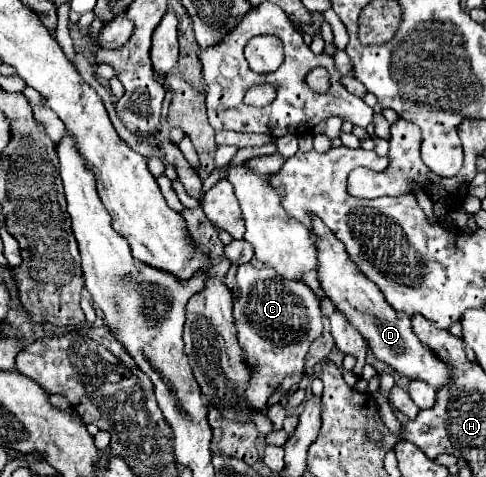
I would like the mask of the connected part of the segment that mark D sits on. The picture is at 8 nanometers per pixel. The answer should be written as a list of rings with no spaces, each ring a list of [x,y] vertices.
[[[312,217],[312,233],[310,233],[316,253],[318,253],[318,267],[316,267],[316,279],[320,281],[322,291],[326,297],[334,303],[338,311],[346,315],[346,319],[360,331],[360,335],[368,341],[368,347],[372,349],[374,357],[394,371],[406,375],[408,379],[420,379],[430,383],[434,389],[440,389],[450,383],[452,371],[444,361],[440,361],[428,347],[424,347],[418,337],[412,331],[410,317],[404,313],[394,311],[380,289],[366,279],[358,267],[348,259],[348,253],[344,245],[328,231],[328,227],[322,223],[322,219]]]

